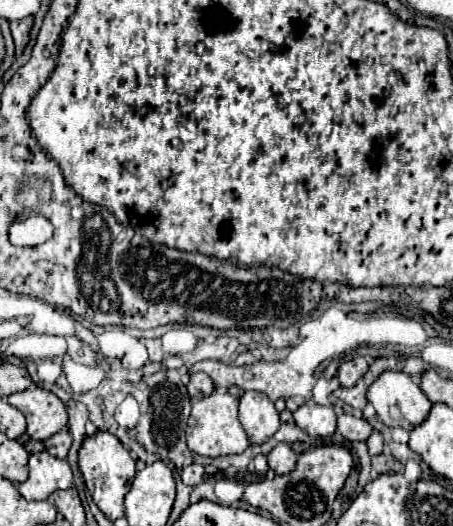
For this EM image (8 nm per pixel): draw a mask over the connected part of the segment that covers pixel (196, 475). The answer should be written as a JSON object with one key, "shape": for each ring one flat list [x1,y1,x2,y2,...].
{"shape":[[189,464,189,466,185,466,185,468,181,470,181,480,183,480,185,484,195,486,195,484,203,482,203,474,205,474,205,470,203,470,201,464]]}

